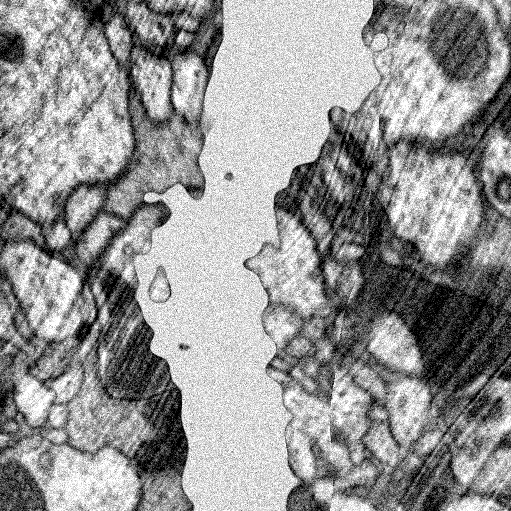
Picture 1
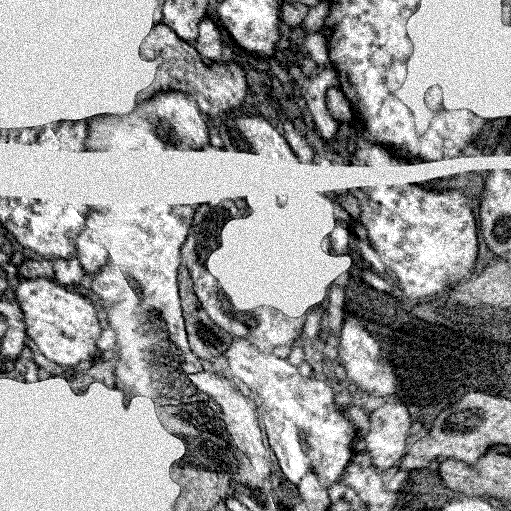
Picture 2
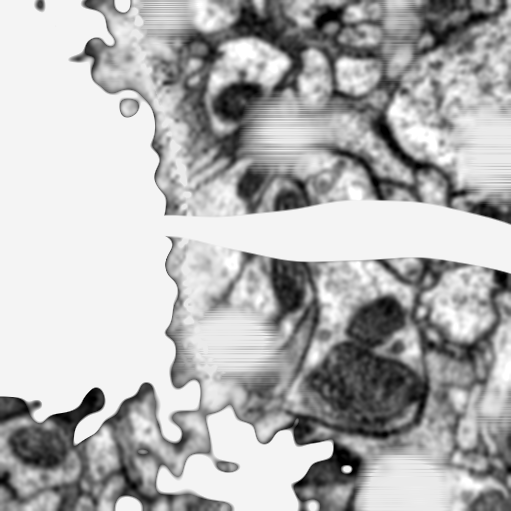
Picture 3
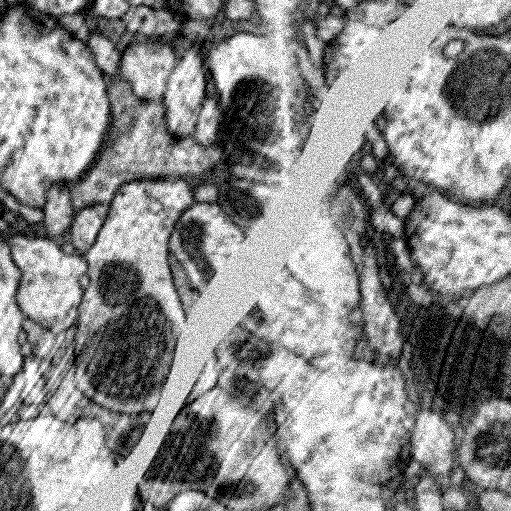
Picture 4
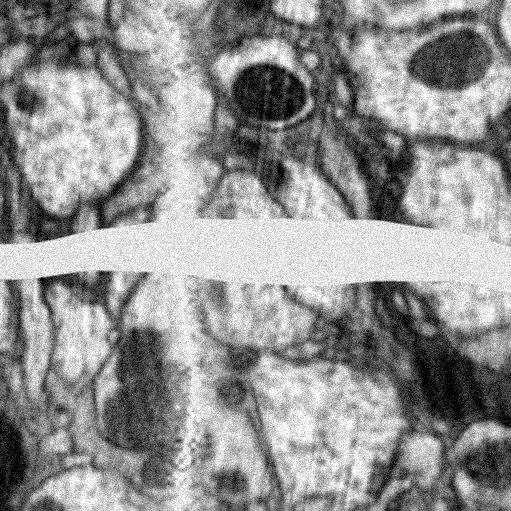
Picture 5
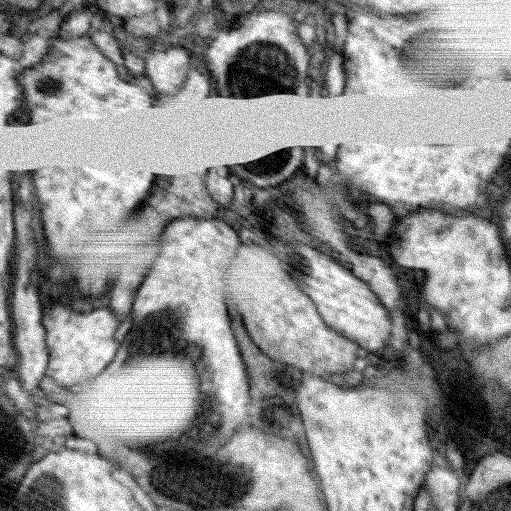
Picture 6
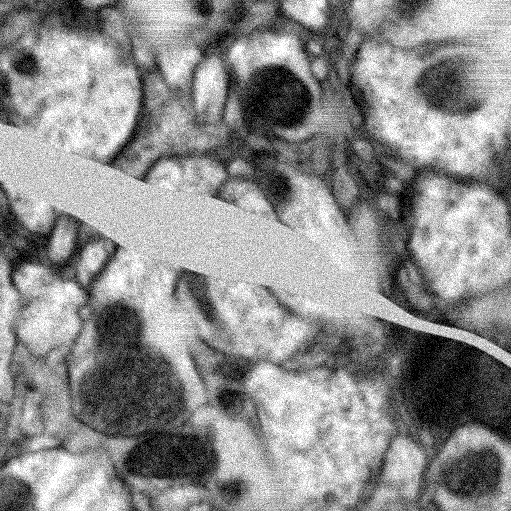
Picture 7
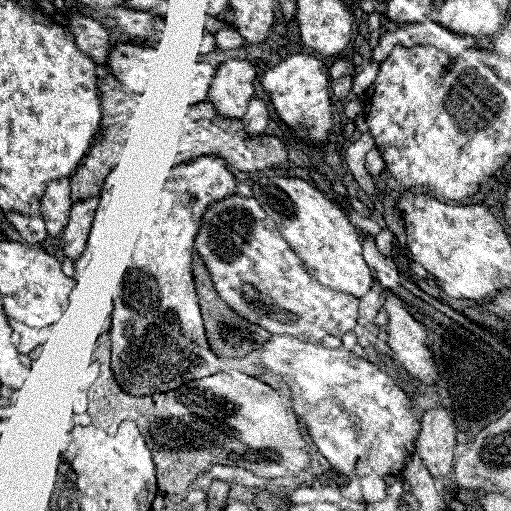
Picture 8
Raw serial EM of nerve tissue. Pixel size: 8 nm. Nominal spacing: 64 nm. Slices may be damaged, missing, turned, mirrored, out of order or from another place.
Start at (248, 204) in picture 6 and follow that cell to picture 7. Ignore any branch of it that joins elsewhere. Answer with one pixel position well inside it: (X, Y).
(233, 117)

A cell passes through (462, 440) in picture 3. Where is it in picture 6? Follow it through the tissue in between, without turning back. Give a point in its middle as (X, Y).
(53, 428)

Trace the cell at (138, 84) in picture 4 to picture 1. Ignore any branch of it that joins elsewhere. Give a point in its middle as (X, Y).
(152, 78)

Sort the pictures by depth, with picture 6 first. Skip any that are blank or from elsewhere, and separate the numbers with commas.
6, 5, 7, 4, 3, 8, 2, 1

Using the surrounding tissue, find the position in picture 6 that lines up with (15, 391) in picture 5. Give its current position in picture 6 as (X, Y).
(11, 390)

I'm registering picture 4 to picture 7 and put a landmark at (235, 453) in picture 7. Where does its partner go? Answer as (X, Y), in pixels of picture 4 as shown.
(238, 456)

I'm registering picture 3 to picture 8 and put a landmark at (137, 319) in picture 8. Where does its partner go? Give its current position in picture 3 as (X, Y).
(383, 339)

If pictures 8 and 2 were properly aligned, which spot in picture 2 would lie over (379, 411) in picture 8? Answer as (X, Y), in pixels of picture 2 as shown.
(325, 427)

